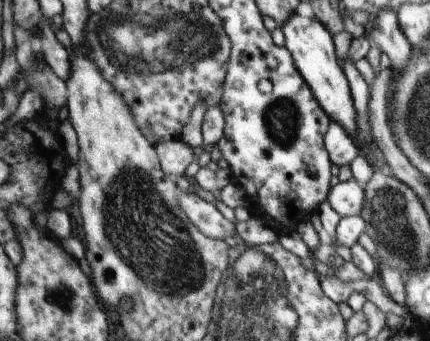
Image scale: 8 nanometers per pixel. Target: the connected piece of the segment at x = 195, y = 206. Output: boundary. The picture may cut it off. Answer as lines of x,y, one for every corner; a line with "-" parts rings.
180,191
179,205
204,236
223,241
230,236
237,238
235,224
226,219
216,209
216,206
202,199
196,193

